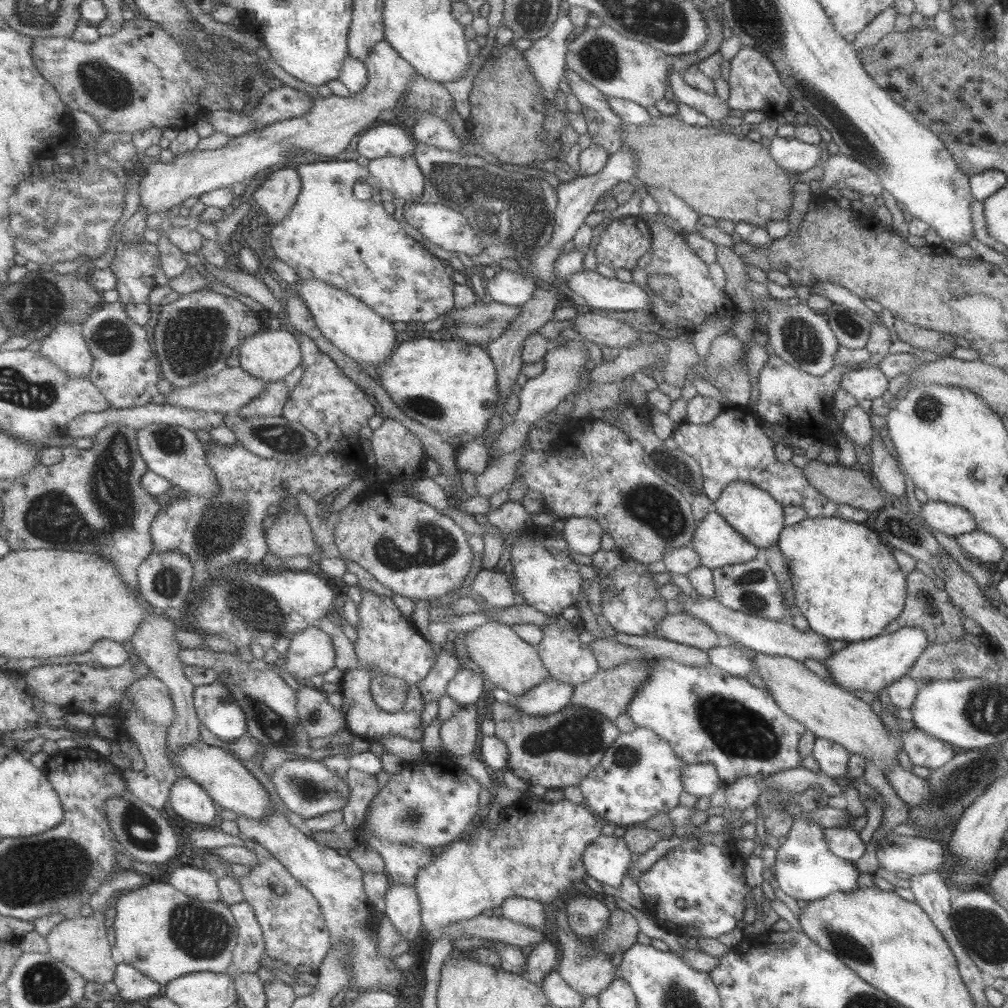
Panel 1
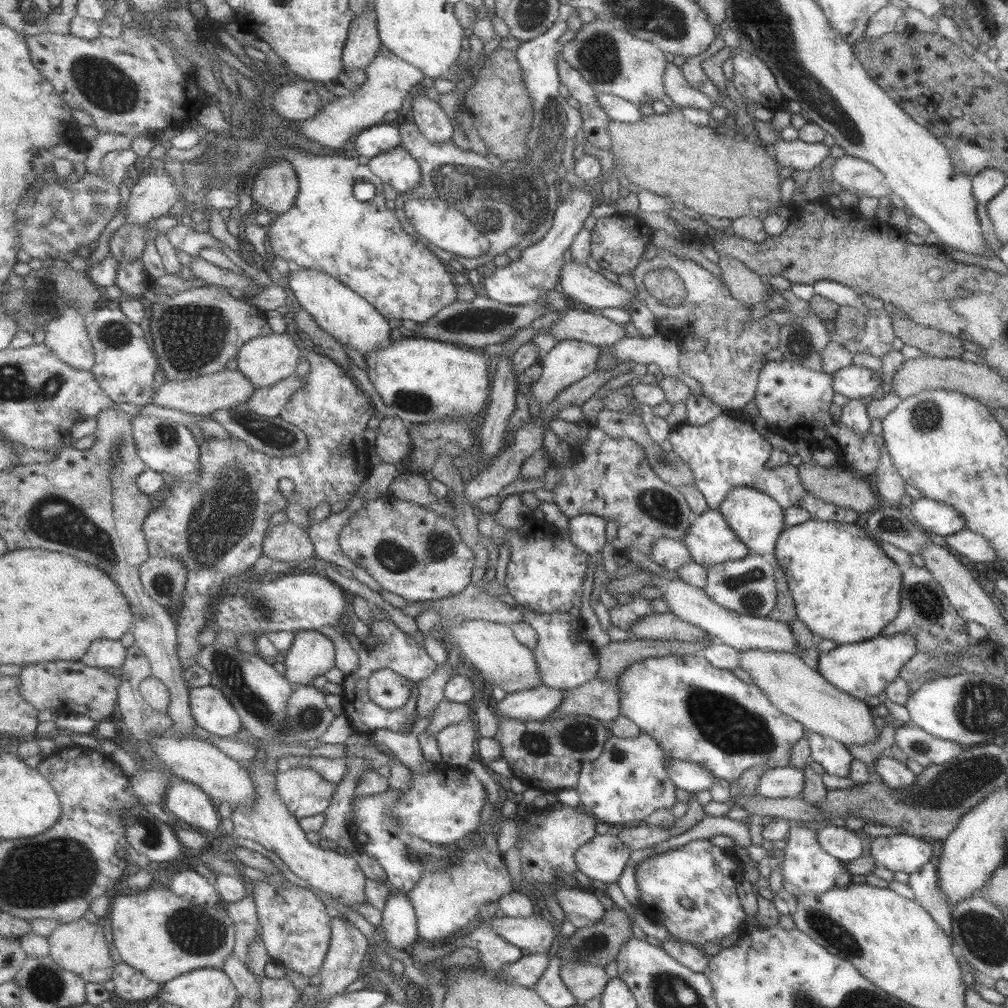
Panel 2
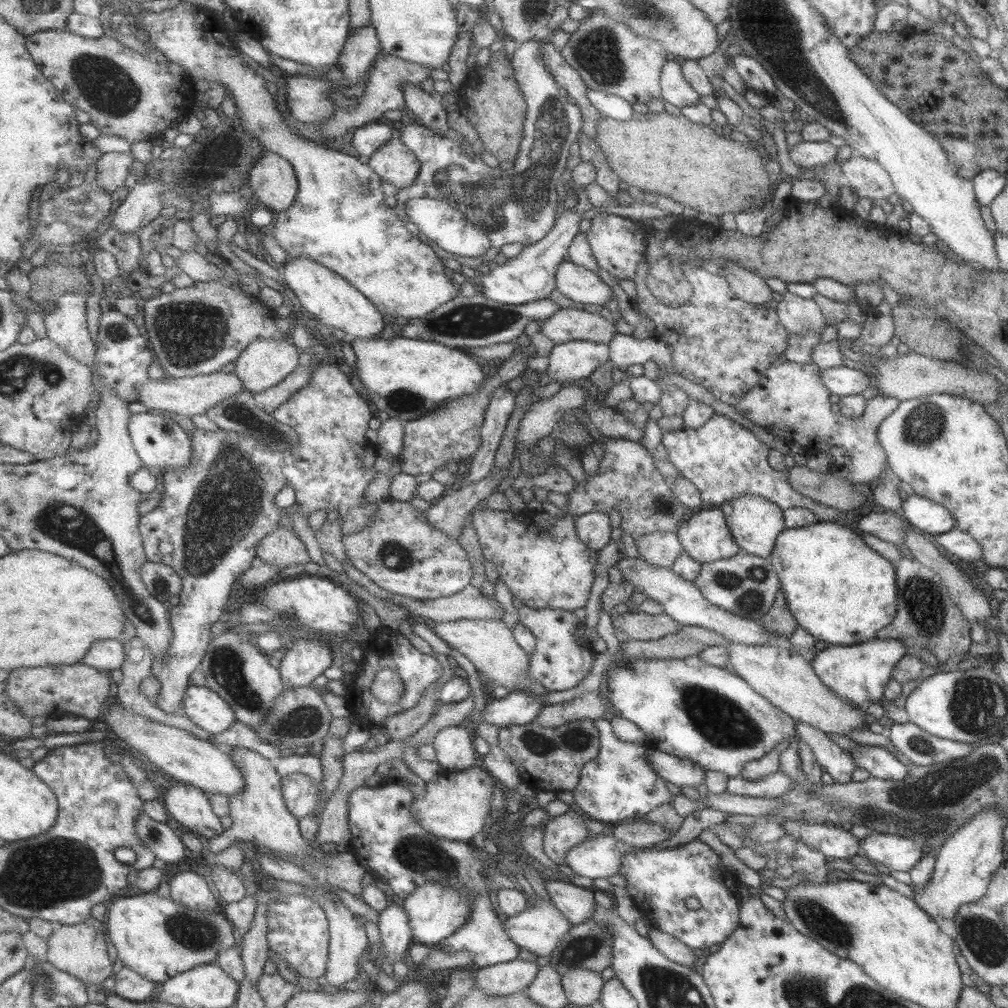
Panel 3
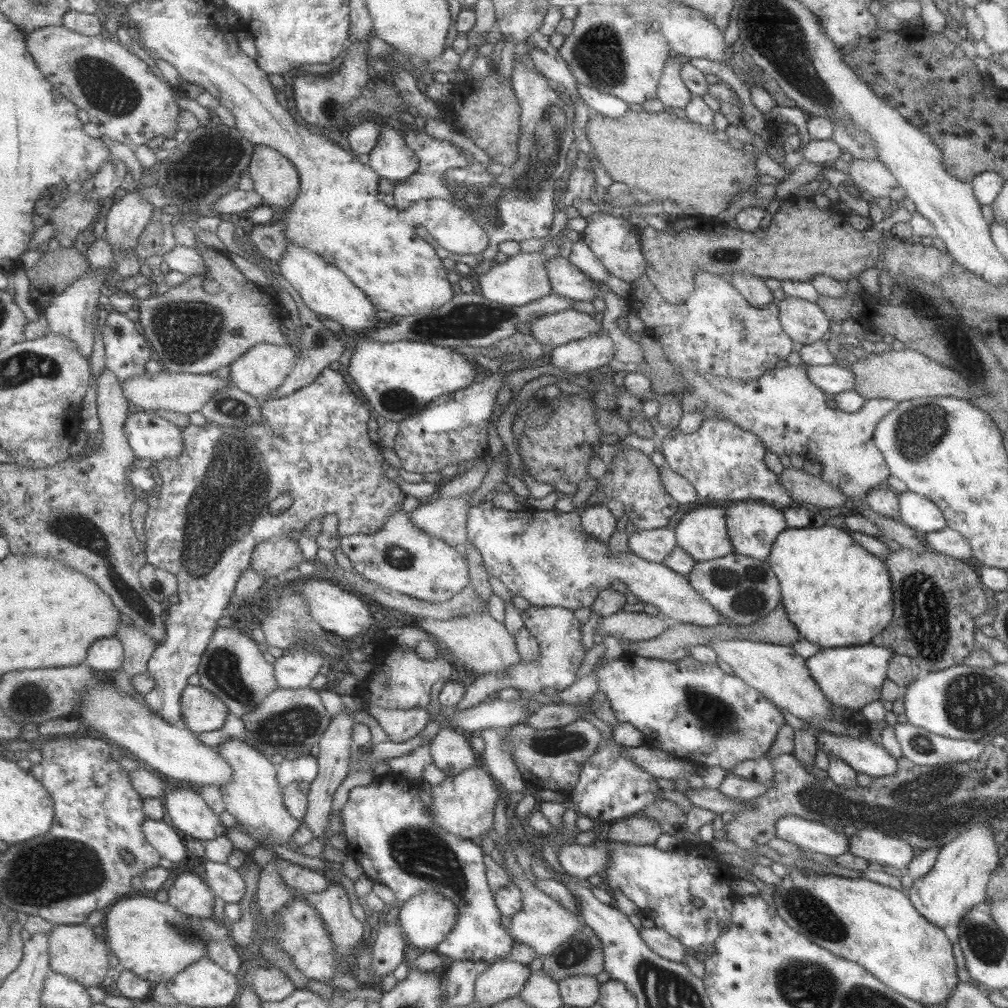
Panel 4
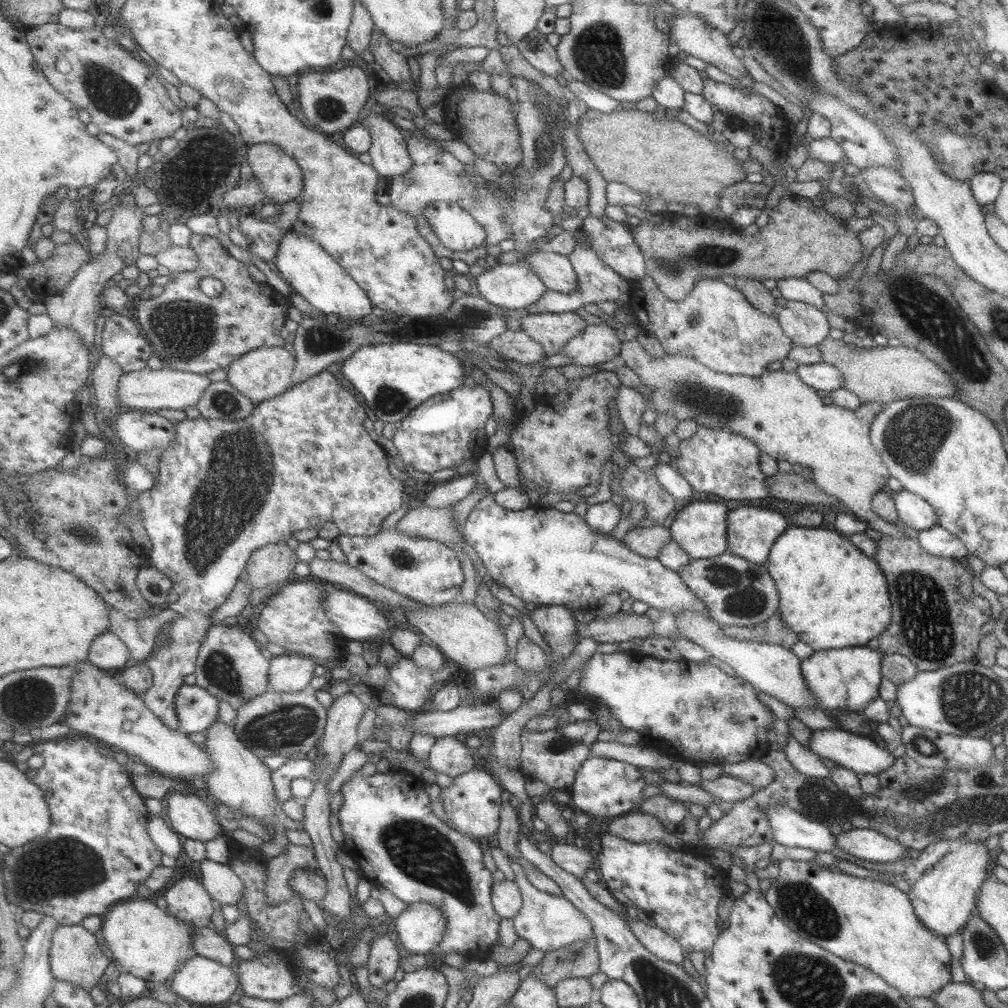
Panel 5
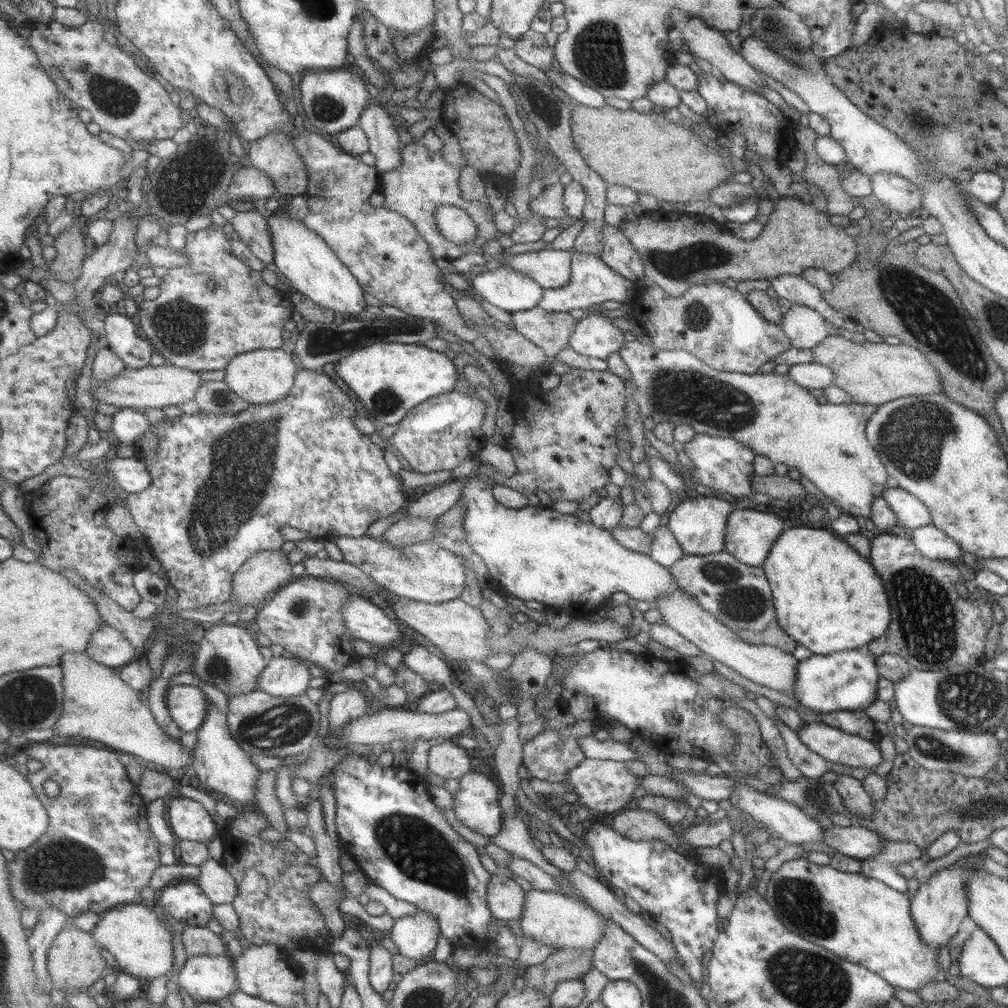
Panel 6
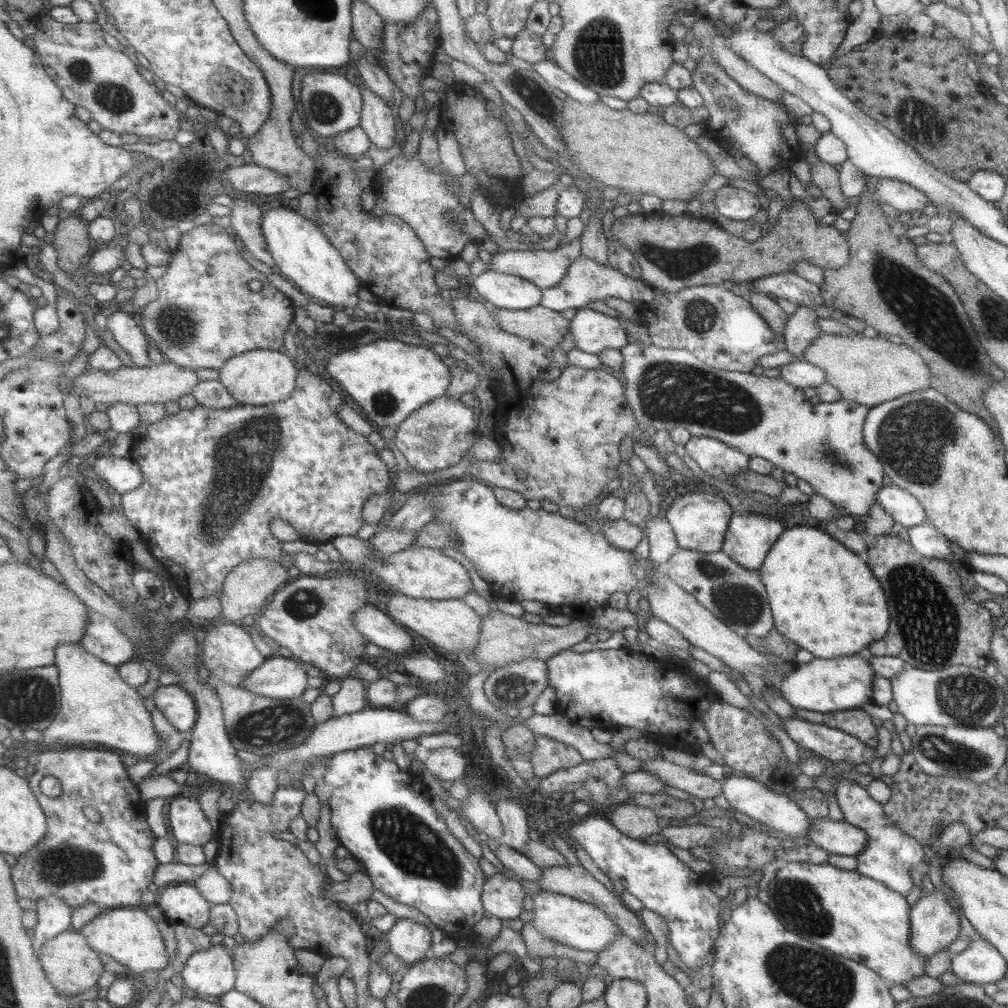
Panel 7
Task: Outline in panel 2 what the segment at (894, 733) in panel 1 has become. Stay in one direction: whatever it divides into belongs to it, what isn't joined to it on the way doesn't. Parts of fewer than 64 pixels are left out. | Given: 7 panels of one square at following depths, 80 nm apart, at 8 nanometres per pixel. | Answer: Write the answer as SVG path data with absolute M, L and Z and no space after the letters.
M744 649L739 651L739 668L749 675L753 685L762 691L778 712L800 723L805 729L831 737L843 746L866 745L878 736L871 708L833 687L815 670L806 666L796 654Z

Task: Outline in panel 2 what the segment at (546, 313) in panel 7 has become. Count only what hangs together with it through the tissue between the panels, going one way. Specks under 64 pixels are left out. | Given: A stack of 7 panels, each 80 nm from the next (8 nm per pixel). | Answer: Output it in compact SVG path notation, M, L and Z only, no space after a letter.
M570 306L565 310L565 314L552 324L550 334L558 342L569 338L601 347L617 342L625 336L625 331L621 324L601 316L598 311L581 312Z

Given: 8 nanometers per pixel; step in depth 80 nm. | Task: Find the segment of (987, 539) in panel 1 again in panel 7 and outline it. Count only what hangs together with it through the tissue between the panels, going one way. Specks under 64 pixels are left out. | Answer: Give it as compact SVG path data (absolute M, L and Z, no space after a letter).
M927 520L906 529L907 541L921 556L948 560L952 553L947 538Z

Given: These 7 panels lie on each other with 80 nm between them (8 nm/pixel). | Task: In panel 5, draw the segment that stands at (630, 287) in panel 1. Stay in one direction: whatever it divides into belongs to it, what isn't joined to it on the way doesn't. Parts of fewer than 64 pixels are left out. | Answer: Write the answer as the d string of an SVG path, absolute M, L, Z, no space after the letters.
M540 251L529 253L525 260L541 280L548 285L550 293L575 292L580 287L576 270L569 256L558 252Z

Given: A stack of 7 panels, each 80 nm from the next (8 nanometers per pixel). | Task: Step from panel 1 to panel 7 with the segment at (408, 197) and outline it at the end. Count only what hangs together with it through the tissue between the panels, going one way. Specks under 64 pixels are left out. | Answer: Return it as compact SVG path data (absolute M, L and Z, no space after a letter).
M361 78L361 92L364 93L364 110L361 127L368 133L372 144L380 149L388 149L395 144L395 109L393 105L375 94Z

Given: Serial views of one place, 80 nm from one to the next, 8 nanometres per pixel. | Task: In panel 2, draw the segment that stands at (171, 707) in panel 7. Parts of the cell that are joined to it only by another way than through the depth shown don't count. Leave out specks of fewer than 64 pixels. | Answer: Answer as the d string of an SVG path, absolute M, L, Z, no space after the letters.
M212 685L192 688L190 695L193 717L205 730L228 737L244 727L240 714L233 707L233 702L229 701L221 689Z

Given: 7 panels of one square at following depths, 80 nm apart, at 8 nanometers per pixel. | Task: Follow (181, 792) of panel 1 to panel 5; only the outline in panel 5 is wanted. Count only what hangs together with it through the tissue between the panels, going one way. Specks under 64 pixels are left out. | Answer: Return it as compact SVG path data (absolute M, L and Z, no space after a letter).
M171 792L167 803L172 827L185 839L217 843L220 836L226 833L219 824L217 813L199 795Z

